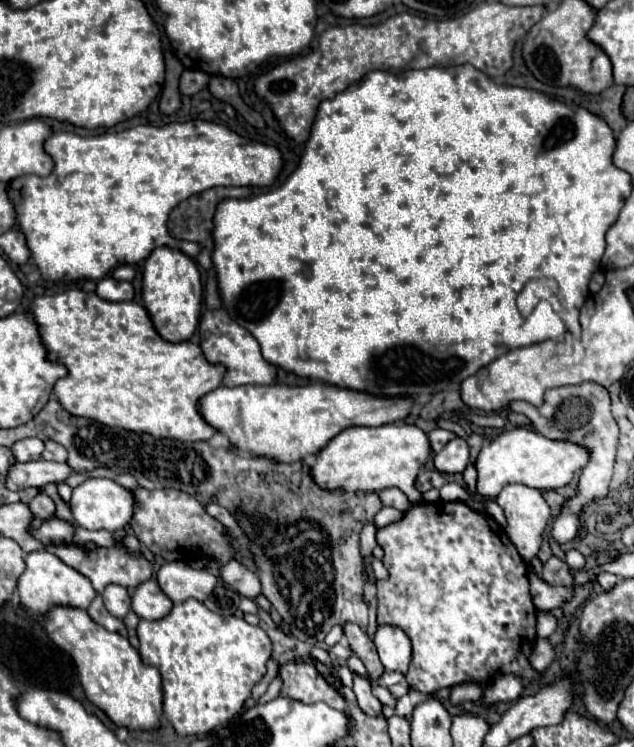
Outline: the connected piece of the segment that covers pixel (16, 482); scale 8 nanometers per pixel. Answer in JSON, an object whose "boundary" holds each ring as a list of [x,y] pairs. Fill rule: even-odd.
{"boundary":[[[33,460],[33,462],[15,462],[7,474],[7,488],[21,490],[21,488],[41,488],[49,482],[65,482],[73,474],[67,462],[49,462],[49,460]]]}

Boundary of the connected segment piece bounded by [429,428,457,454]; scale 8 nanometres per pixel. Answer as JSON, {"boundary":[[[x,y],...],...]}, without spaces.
{"boundary":[[[435,428],[435,430],[429,434],[429,440],[431,440],[431,450],[437,454],[437,452],[439,452],[439,448],[443,448],[447,442],[456,437],[457,436],[449,430]]]}

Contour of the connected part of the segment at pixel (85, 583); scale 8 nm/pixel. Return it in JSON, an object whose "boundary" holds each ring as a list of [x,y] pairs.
{"boundary":[[[35,550],[25,556],[25,572],[19,576],[19,596],[21,604],[27,606],[31,612],[47,612],[49,606],[53,604],[67,604],[67,606],[77,606],[77,608],[87,608],[95,596],[95,590],[91,586],[91,580],[77,572],[75,568],[67,566],[61,558],[47,550]]]}

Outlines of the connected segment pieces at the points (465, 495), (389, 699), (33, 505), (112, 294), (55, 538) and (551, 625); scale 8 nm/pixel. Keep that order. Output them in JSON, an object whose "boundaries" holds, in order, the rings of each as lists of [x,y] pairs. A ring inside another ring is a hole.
{"boundaries":[[[[457,482],[445,484],[439,492],[441,492],[441,500],[465,500],[465,502],[471,500],[471,494],[463,486],[459,486]]],[[[375,686],[373,688],[373,694],[381,700],[381,704],[383,706],[389,706],[389,708],[395,708],[395,704],[397,704],[397,698],[387,690],[387,688],[383,688],[383,686]]],[[[39,492],[33,502],[29,502],[29,508],[33,512],[33,516],[37,518],[49,518],[53,512],[55,512],[55,502],[45,494],[45,492]]],[[[103,278],[101,282],[97,282],[97,292],[103,300],[111,300],[111,302],[121,302],[121,300],[133,300],[135,290],[131,282],[119,282],[115,278]]],[[[49,520],[43,522],[39,528],[29,530],[29,534],[33,538],[37,538],[43,546],[51,546],[51,544],[71,544],[73,542],[73,534],[75,534],[77,524],[71,524],[67,520]]],[[[541,614],[537,618],[537,638],[547,638],[557,628],[557,620],[551,614]]]]}

